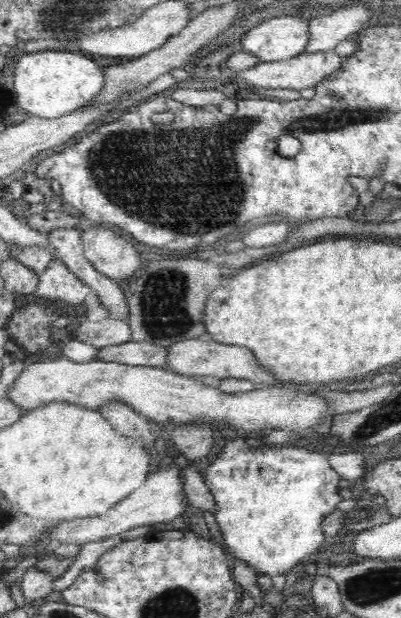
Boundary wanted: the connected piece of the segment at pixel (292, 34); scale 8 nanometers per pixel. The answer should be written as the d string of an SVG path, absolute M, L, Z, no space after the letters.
M274 17L252 28L241 41L243 51L258 56L262 62L275 62L302 55L311 40L309 21L296 17Z

